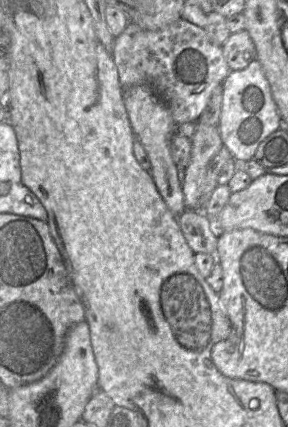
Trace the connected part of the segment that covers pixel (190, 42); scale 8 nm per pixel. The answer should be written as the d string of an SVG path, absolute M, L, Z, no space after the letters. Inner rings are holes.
M183 18L157 31L147 31L130 22L124 32L115 39L112 56L122 88L125 90L136 85L149 85L168 106L176 125L198 122L212 93L223 84L230 72L222 47L211 43L204 28Z

